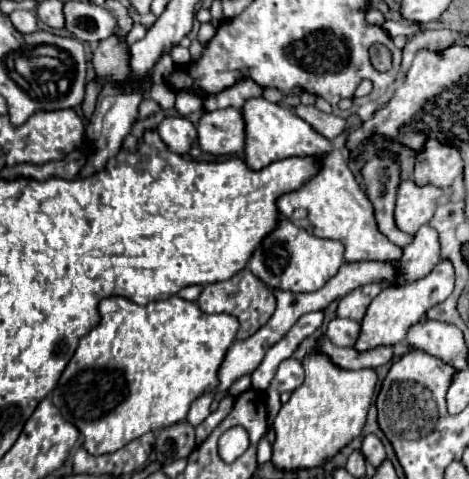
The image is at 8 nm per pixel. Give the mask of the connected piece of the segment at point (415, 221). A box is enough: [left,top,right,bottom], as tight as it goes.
[394,181,442,235]

